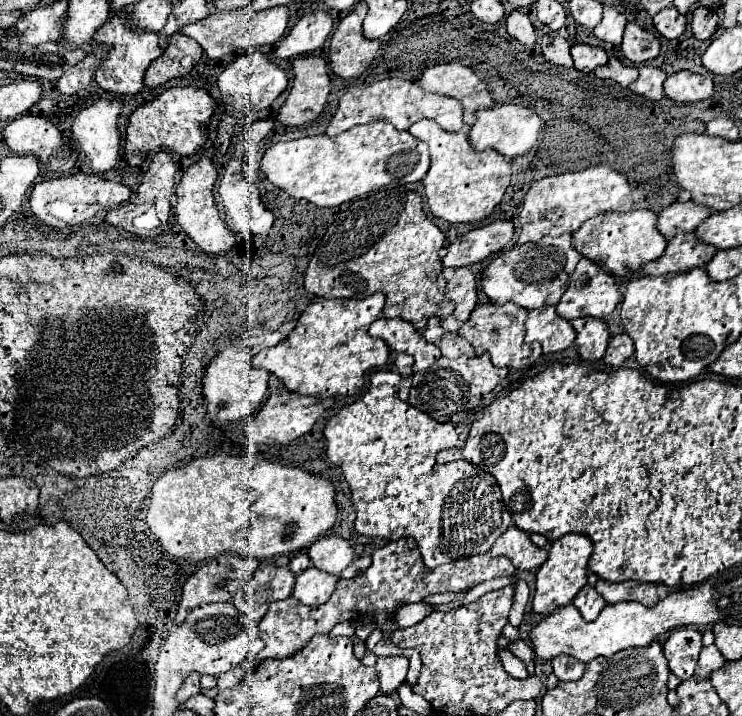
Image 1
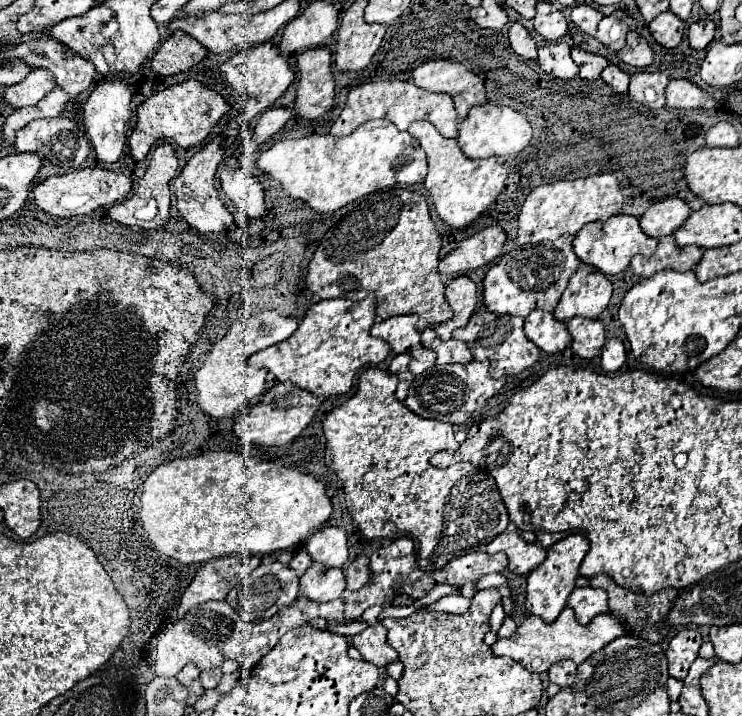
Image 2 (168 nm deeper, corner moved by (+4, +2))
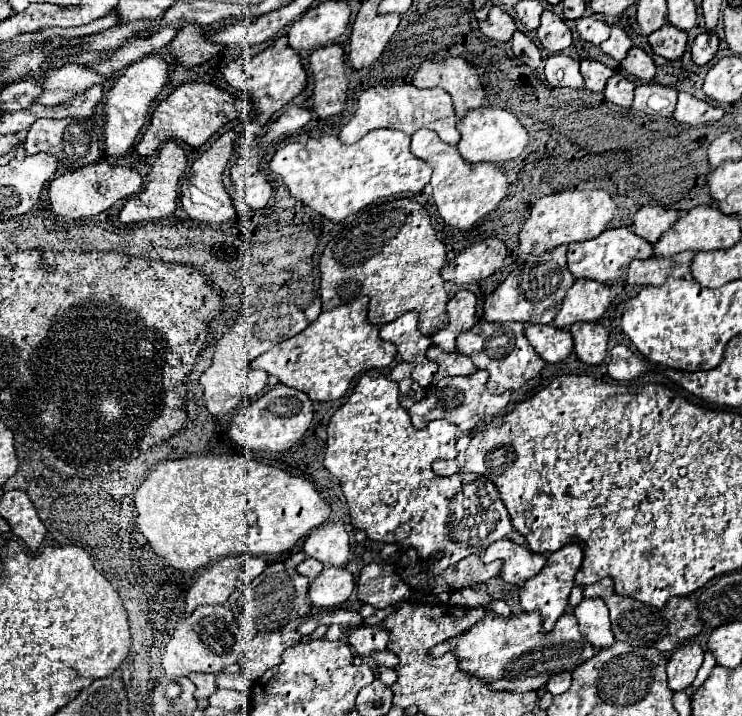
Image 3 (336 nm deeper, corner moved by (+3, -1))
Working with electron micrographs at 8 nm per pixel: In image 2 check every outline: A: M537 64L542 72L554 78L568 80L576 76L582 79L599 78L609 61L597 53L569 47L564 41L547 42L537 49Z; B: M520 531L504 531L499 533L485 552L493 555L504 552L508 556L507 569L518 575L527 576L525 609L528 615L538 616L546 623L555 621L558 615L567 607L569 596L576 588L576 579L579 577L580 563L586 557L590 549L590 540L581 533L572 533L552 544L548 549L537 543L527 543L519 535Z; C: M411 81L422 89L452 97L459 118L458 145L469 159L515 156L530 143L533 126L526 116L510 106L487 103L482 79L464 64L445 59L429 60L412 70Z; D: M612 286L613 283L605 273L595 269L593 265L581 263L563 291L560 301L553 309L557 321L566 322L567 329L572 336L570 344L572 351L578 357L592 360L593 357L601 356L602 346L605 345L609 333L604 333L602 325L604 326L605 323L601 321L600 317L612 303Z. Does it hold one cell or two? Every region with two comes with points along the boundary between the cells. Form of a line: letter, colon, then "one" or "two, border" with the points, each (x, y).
A: two, border (571, 48), (570, 55), (578, 68), (577, 75)
B: two, border (547, 549), (543, 560), (526, 575)
C: two, border (486, 103), (483, 102), (473, 106), (465, 117), (459, 120)
D: two, border (599, 318), (574, 316), (566, 322)

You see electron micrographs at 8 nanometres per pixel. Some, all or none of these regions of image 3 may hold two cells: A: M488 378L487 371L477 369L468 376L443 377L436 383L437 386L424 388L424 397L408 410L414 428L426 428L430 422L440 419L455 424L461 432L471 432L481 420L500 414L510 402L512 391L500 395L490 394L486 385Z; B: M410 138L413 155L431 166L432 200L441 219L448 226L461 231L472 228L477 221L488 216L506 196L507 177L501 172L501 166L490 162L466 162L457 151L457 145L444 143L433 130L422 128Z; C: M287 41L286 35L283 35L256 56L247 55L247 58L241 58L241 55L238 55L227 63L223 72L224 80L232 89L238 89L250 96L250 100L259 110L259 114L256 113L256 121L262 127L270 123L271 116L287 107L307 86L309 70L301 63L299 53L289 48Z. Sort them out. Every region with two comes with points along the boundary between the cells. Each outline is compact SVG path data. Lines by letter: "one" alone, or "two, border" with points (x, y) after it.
A: one
B: one
C: one

